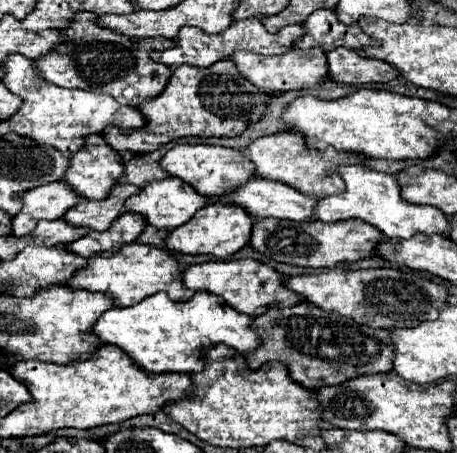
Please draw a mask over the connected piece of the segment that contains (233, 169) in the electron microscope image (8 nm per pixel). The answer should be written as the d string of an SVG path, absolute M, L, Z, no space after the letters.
M177 144L161 158L161 168L171 176L181 178L203 196L225 194L227 190L233 190L239 184L247 182L247 178L253 178L253 166L247 162L247 158L243 158L239 150L209 144Z

